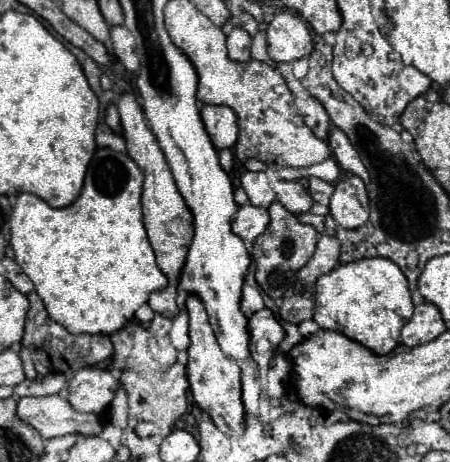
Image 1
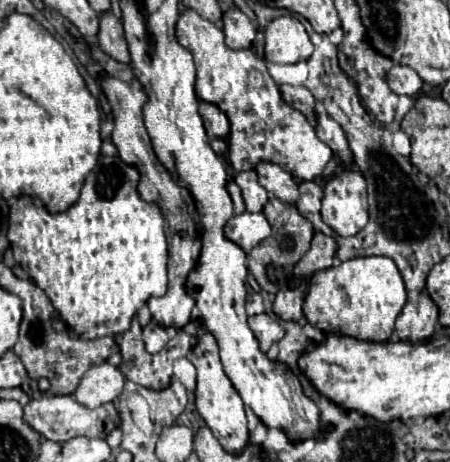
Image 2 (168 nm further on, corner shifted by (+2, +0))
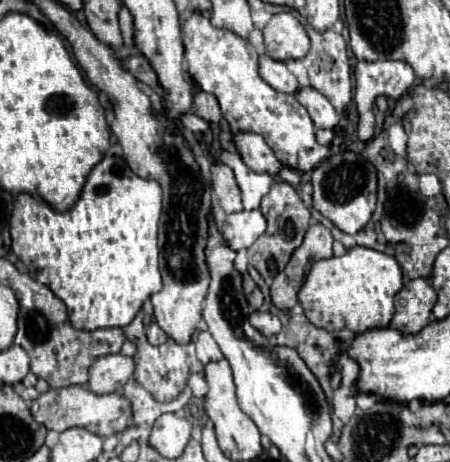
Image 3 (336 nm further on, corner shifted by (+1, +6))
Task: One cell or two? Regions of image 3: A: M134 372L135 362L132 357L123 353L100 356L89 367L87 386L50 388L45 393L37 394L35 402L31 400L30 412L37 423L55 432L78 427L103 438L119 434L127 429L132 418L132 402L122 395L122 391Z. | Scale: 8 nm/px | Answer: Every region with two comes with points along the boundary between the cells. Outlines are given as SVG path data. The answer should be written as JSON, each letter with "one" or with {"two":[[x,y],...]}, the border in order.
{"A":{"two":[[86,386],[96,393],[119,392],[121,394]]}}

